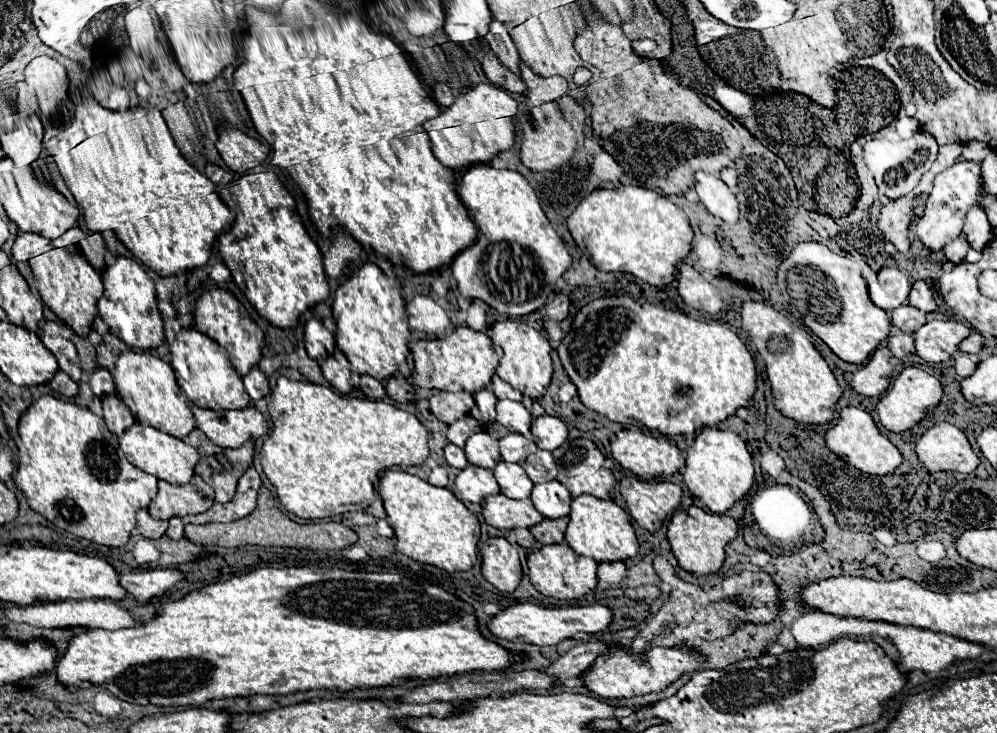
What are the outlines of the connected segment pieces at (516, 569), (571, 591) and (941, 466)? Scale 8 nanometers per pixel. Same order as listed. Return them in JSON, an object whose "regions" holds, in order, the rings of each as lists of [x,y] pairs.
{"regions":[[[[489,538],[481,546],[483,576],[499,592],[513,592],[523,576],[517,550],[505,538]]],[[[551,544],[533,550],[527,556],[529,578],[537,592],[543,596],[559,598],[559,600],[577,600],[589,594],[597,586],[597,562],[593,558],[585,558],[575,554],[569,544]]],[[[941,422],[935,424],[933,428],[929,428],[915,446],[915,452],[921,460],[921,464],[933,472],[975,472],[975,468],[979,466],[979,458],[975,456],[967,436],[953,424]]]]}

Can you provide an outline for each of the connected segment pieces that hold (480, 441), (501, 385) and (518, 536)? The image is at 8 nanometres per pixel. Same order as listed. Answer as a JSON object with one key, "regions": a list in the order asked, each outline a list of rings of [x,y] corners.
{"regions":[[[[487,432],[473,434],[465,444],[465,454],[473,466],[487,468],[487,470],[493,470],[501,460],[497,440],[491,438]]],[[[497,374],[493,376],[493,392],[495,392],[495,396],[497,398],[509,398],[509,400],[521,400],[521,392],[519,390],[515,390],[511,384],[507,384],[507,382],[503,382]]],[[[517,528],[517,530],[513,530],[513,532],[515,532],[515,542],[517,542],[521,548],[533,548],[533,546],[537,546],[537,540],[535,540],[535,536],[533,536],[529,530]]]]}

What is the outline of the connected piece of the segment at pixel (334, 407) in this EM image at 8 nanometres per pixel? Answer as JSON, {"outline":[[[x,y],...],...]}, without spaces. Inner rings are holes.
{"outline":[[[279,378],[275,390],[271,392],[269,414],[273,432],[265,440],[261,450],[263,472],[275,486],[281,504],[297,518],[323,520],[353,512],[357,508],[367,508],[375,496],[375,486],[371,480],[373,474],[379,474],[381,470],[389,470],[393,466],[419,466],[429,454],[429,432],[425,430],[425,426],[413,414],[385,404],[383,400],[343,398],[327,386]]]}

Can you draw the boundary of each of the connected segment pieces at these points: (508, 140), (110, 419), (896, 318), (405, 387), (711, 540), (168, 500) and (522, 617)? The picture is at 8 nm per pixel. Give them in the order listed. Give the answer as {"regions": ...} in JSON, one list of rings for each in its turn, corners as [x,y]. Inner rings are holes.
{"regions":[[[[477,84],[445,108],[437,118],[423,124],[433,142],[435,158],[451,168],[461,170],[473,164],[489,164],[499,152],[509,150],[515,142],[512,119],[517,114],[517,102],[493,84]]],[[[115,394],[103,398],[103,418],[105,418],[107,428],[117,436],[121,436],[129,426],[135,424],[135,418],[131,416],[129,408]]],[[[903,304],[903,306],[895,308],[895,310],[891,312],[891,318],[893,318],[893,324],[895,324],[899,330],[907,332],[907,334],[913,334],[915,330],[919,330],[919,328],[927,322],[927,320],[925,320],[925,314],[923,314],[921,310],[917,310],[917,308],[909,306],[909,304]]],[[[397,374],[387,380],[385,390],[387,390],[387,396],[393,402],[399,402],[399,404],[405,404],[405,402],[409,402],[413,398],[413,386],[405,378],[401,378]]],[[[691,506],[689,510],[681,510],[673,514],[671,524],[667,528],[667,540],[671,544],[671,552],[677,558],[679,566],[693,574],[715,574],[725,562],[725,546],[735,540],[737,522],[725,514],[709,514],[703,508]]],[[[193,476],[191,482],[173,486],[169,482],[159,482],[159,494],[149,504],[149,514],[155,520],[171,520],[173,516],[189,516],[207,512],[215,502],[213,488],[205,484],[199,476]]],[[[531,602],[515,604],[499,614],[491,616],[487,622],[487,630],[499,638],[509,642],[521,642],[521,644],[537,644],[537,646],[551,646],[559,644],[565,638],[575,636],[577,632],[589,632],[595,634],[599,630],[605,630],[611,624],[611,610],[603,604],[593,606],[563,606],[563,608],[545,608]]]]}

